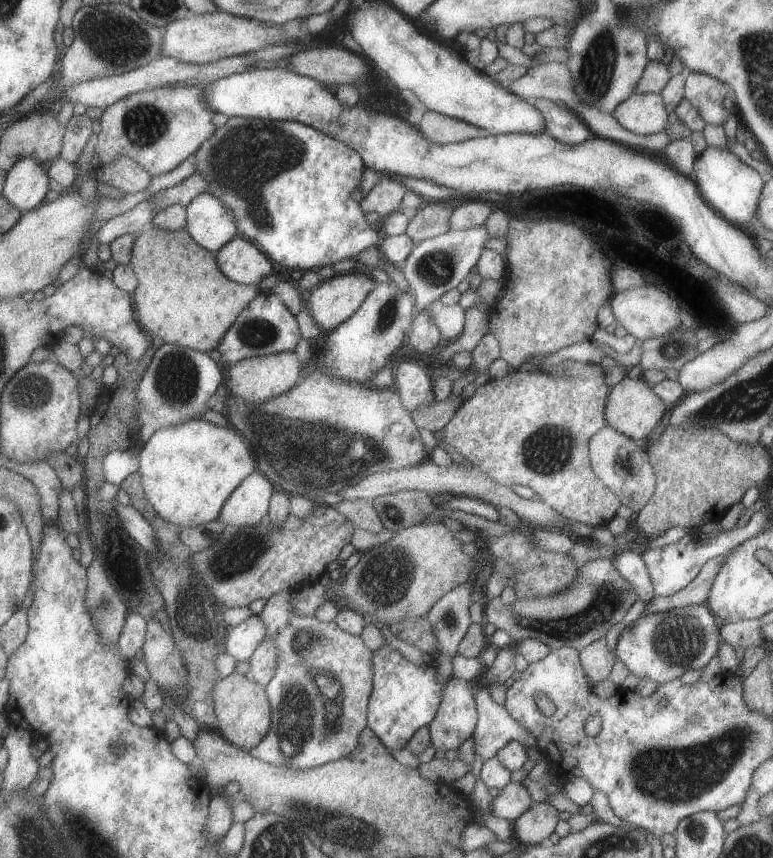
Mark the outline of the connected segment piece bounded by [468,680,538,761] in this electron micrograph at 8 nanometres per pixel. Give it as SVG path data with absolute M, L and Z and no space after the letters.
M477 680L469 681L471 696L476 704L477 720L474 731L474 754L485 759L509 741L520 742L523 748L537 747L536 740L510 714L503 705L497 705L489 697L487 689Z

